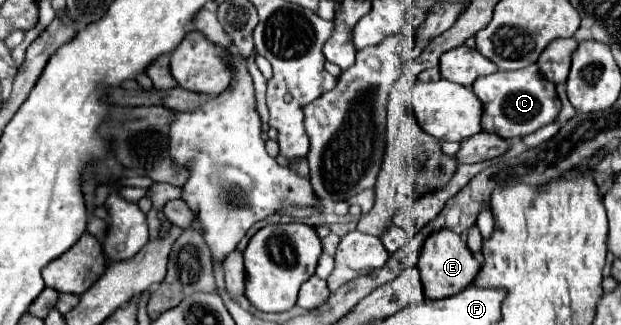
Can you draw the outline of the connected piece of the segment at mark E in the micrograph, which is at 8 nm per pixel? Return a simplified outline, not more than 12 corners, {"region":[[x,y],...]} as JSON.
{"region":[[437,231],[419,257],[425,297],[471,285],[479,263],[463,235]]}

